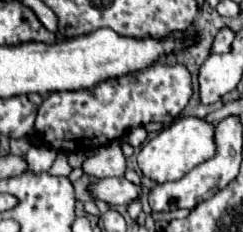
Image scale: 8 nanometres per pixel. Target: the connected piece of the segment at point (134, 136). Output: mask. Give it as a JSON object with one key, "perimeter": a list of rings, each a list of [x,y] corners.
{"perimeter":[[[138,127],[129,130],[123,137],[123,140],[130,144],[133,148],[137,149],[143,145],[147,138],[147,131],[144,127]]]}

